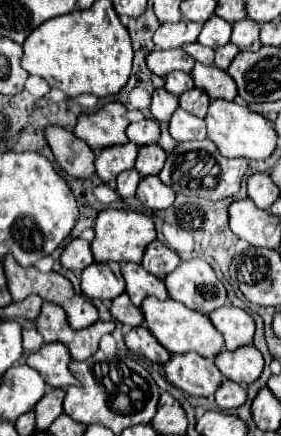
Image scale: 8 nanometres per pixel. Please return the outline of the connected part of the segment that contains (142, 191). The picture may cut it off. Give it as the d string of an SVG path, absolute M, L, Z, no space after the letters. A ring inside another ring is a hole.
M143 176L137 188L137 198L151 210L165 210L175 200L175 190L159 180L159 176Z

